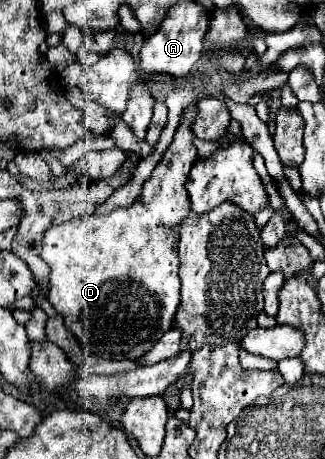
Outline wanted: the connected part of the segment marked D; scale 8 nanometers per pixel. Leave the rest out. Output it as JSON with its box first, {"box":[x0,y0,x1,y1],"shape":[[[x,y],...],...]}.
{"box":[41,94,207,360],"shape":[[[199,94],[197,100],[185,108],[181,116],[181,124],[175,130],[173,142],[163,152],[161,162],[155,166],[151,178],[145,180],[143,192],[129,210],[115,208],[103,216],[73,218],[69,222],[51,226],[45,232],[41,258],[51,268],[47,298],[55,308],[55,312],[63,314],[65,326],[79,338],[87,354],[95,354],[99,358],[109,358],[109,360],[141,358],[169,328],[173,328],[175,312],[179,308],[177,226],[181,218],[191,212],[191,202],[185,186],[187,174],[197,158],[197,148],[193,144],[195,134],[191,124],[197,116],[197,102],[203,98],[207,98],[207,94]]]}

